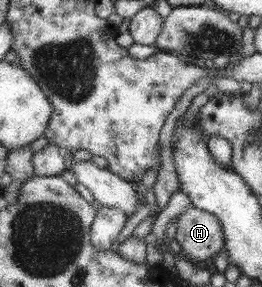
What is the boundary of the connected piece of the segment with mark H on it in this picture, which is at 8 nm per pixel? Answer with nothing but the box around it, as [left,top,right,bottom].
[175,206,227,265]

